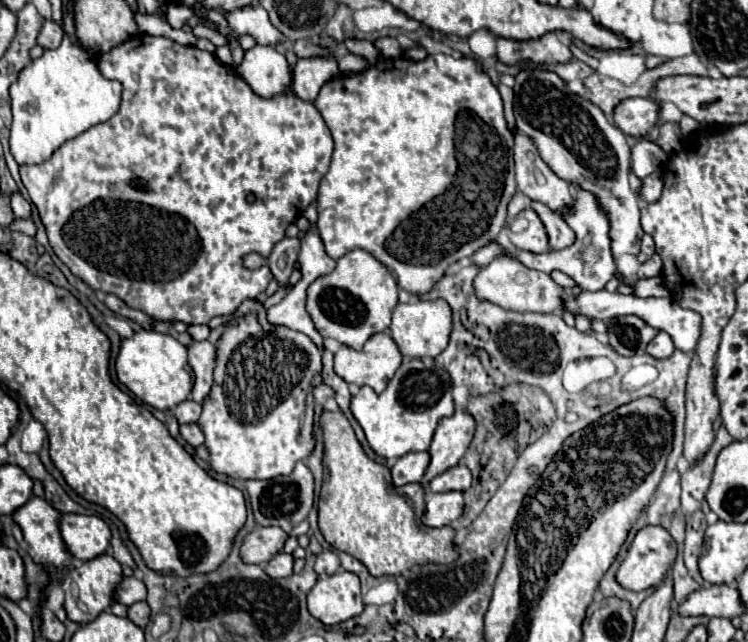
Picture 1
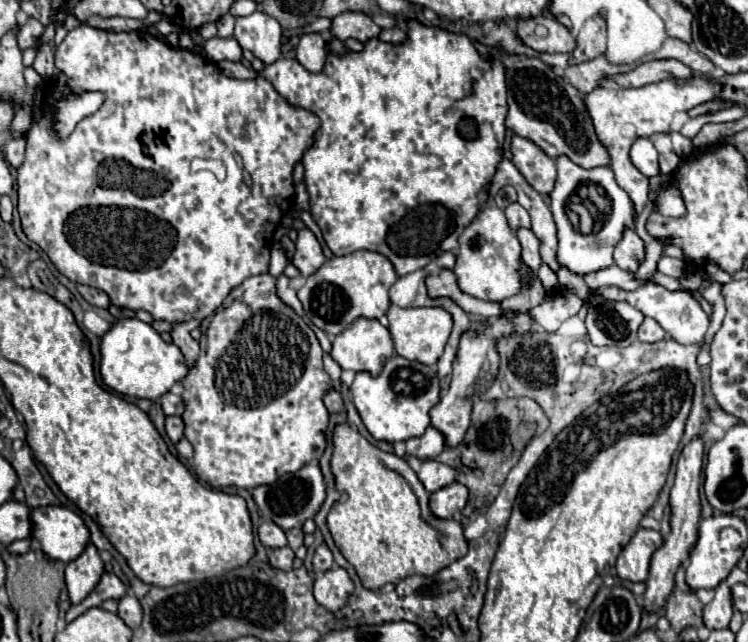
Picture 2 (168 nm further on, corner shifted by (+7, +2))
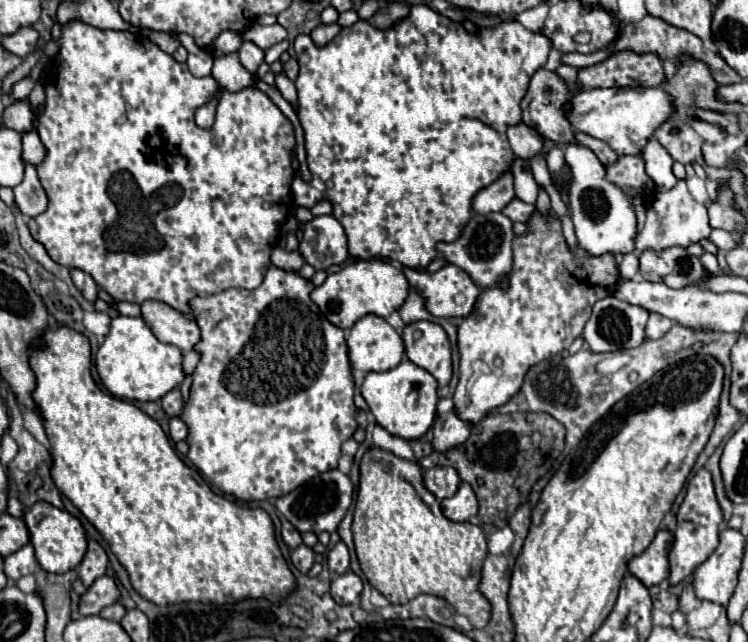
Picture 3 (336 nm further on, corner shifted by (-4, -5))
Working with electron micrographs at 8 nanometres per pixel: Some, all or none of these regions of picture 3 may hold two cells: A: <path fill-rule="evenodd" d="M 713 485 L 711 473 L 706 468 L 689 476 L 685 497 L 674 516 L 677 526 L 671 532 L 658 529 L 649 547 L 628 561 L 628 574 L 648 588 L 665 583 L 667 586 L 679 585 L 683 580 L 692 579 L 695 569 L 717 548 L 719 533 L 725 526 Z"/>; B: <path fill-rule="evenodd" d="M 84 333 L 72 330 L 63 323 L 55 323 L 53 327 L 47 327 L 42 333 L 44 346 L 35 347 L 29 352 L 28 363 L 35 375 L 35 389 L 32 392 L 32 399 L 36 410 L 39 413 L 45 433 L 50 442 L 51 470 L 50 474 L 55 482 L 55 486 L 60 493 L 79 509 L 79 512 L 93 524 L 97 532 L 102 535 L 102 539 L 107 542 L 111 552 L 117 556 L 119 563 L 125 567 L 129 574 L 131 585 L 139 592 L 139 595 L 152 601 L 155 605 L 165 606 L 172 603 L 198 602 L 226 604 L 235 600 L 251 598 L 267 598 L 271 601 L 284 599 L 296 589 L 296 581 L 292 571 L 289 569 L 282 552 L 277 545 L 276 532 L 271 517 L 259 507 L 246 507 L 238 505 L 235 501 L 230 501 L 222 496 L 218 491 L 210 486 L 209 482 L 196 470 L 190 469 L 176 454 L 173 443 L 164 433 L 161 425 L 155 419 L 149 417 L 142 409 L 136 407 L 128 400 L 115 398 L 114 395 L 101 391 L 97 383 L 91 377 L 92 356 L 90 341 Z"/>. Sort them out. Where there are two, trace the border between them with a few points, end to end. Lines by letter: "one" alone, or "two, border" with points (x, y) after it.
A: two, border (673, 531), (673, 538), (667, 554), (668, 576), (665, 579), (666, 582)
B: one

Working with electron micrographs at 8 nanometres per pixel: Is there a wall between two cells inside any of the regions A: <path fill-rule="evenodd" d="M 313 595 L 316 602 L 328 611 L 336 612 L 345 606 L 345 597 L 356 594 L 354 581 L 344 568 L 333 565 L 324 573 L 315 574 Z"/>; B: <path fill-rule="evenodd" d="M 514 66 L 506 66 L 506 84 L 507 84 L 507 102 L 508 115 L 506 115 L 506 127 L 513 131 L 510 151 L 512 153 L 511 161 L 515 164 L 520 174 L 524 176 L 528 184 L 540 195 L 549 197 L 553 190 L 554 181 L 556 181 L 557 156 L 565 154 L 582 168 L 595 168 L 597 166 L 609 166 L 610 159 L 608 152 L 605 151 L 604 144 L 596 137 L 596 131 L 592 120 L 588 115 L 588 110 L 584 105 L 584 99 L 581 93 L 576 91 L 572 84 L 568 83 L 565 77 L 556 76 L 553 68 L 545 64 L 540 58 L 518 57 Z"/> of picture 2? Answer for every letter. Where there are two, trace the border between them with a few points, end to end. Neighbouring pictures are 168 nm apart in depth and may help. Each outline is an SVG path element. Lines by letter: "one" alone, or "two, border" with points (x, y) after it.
A: one
B: two, border (513, 133), (533, 141), (554, 159)

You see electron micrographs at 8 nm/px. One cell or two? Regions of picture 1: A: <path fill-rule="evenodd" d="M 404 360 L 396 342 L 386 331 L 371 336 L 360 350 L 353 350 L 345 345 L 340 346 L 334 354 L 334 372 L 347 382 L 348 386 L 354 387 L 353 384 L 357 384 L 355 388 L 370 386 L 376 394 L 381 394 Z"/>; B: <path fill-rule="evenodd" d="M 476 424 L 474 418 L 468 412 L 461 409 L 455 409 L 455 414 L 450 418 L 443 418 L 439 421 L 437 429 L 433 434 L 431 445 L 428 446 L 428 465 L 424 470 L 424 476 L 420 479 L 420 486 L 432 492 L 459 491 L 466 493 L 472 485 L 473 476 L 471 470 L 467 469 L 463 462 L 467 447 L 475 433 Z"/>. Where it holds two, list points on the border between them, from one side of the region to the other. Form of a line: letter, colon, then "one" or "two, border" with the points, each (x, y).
A: one
B: two, border (462, 462), (460, 461), (439, 473), (428, 484), (428, 487)

